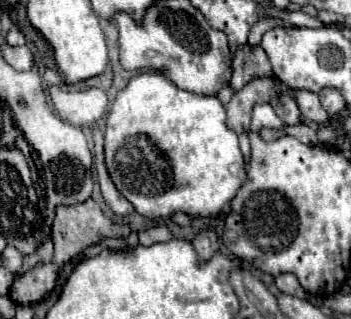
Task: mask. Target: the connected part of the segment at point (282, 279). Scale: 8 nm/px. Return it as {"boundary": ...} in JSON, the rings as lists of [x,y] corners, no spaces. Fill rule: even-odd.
{"boundary":[[[279,274],[275,276],[275,286],[283,292],[283,294],[291,294],[291,296],[297,296],[297,298],[307,298],[309,294],[301,288],[299,280],[291,274]]]}

